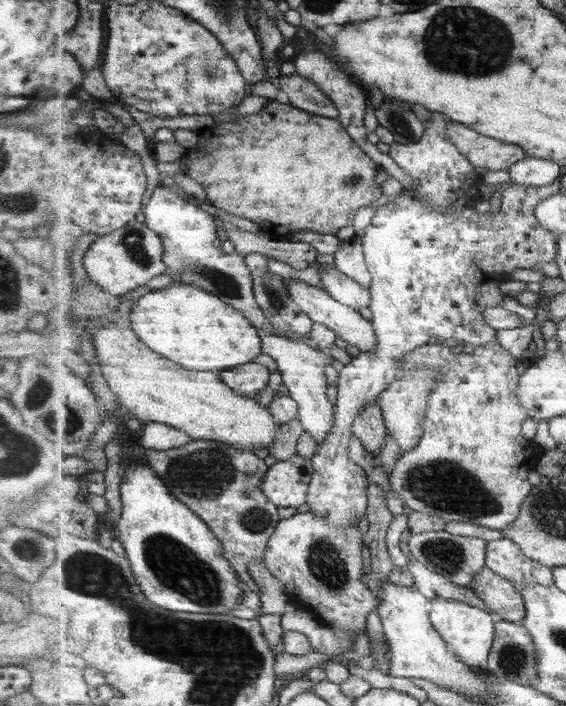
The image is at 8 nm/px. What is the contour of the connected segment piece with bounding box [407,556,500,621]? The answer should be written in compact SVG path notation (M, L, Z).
M412 556L407 558L410 571L414 574L416 588L429 599L441 598L444 600L464 601L465 604L475 606L475 608L484 609L500 621L499 616L485 604L483 598L479 598L473 589L457 585L446 576L437 574L423 564L416 561Z

